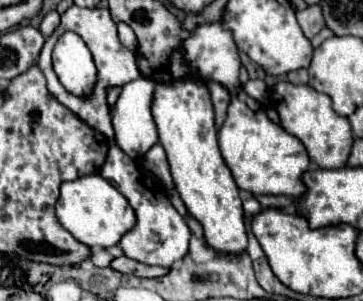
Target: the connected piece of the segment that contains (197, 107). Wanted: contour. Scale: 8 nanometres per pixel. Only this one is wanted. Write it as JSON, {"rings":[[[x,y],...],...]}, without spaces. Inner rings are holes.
{"rings":[[[180,80],[180,84],[156,84],[152,116],[158,126],[160,144],[168,154],[174,186],[180,192],[188,214],[202,224],[204,240],[212,250],[238,256],[248,246],[246,220],[238,186],[218,148],[214,110],[206,84],[194,80]]]}

